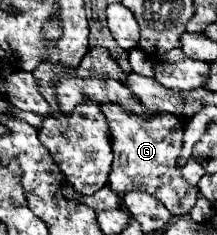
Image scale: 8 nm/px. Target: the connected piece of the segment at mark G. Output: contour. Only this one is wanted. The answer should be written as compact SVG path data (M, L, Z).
M102 104L102 112L110 124L112 154L114 154L112 172L108 178L110 188L118 194L126 194L130 190L146 190L156 200L160 200L174 216L188 214L196 204L198 190L184 182L182 172L176 166L184 134L180 120L172 114L146 120L136 114L124 112L122 106L118 104Z

